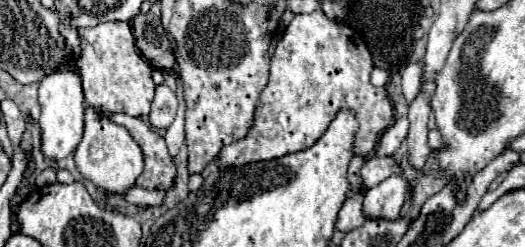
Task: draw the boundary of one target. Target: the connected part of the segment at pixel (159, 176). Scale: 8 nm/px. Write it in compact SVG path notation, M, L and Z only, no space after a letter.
M124 113L110 115L114 123L124 125L134 141L140 145L144 153L144 171L136 179L136 187L142 189L162 189L170 191L174 187L174 179L178 175L176 161L168 153L166 141L158 131L150 131L150 127L140 117L130 117Z

